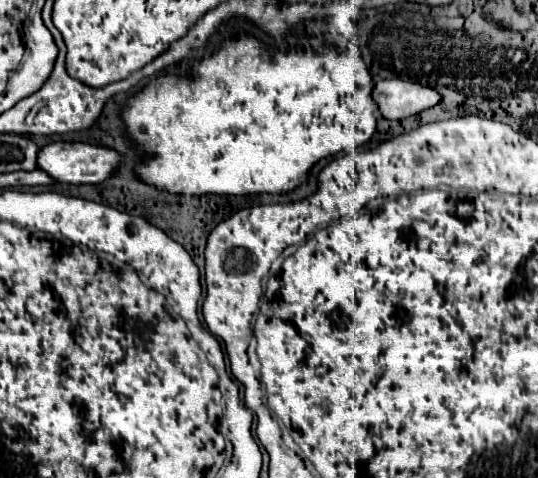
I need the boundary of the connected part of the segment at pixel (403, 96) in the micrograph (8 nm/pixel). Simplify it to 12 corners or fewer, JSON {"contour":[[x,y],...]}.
{"contour":[[396,78],[378,82],[384,118],[402,120],[440,104],[430,86]]}

